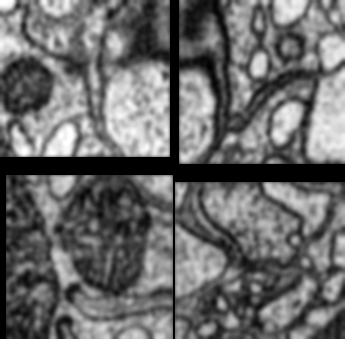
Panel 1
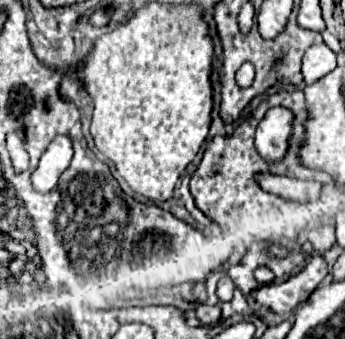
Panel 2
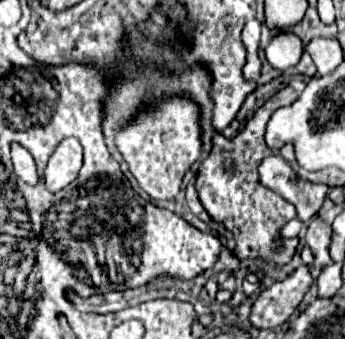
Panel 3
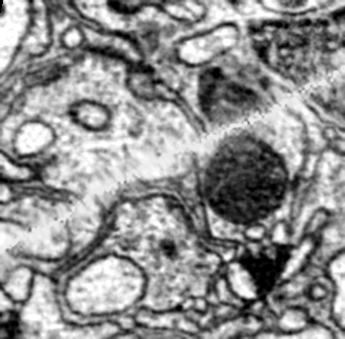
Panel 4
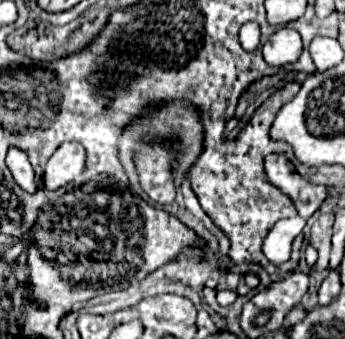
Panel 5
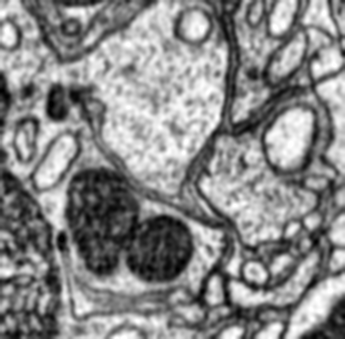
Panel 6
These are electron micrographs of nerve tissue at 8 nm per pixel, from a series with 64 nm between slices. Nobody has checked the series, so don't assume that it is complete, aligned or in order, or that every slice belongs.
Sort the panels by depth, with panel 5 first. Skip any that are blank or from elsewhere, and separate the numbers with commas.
5, 3, 1, 2, 6, 4

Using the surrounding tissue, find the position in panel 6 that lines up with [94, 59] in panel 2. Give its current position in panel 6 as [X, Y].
[103, 57]

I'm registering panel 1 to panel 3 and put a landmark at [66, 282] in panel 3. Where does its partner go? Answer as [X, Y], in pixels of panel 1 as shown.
[71, 287]

